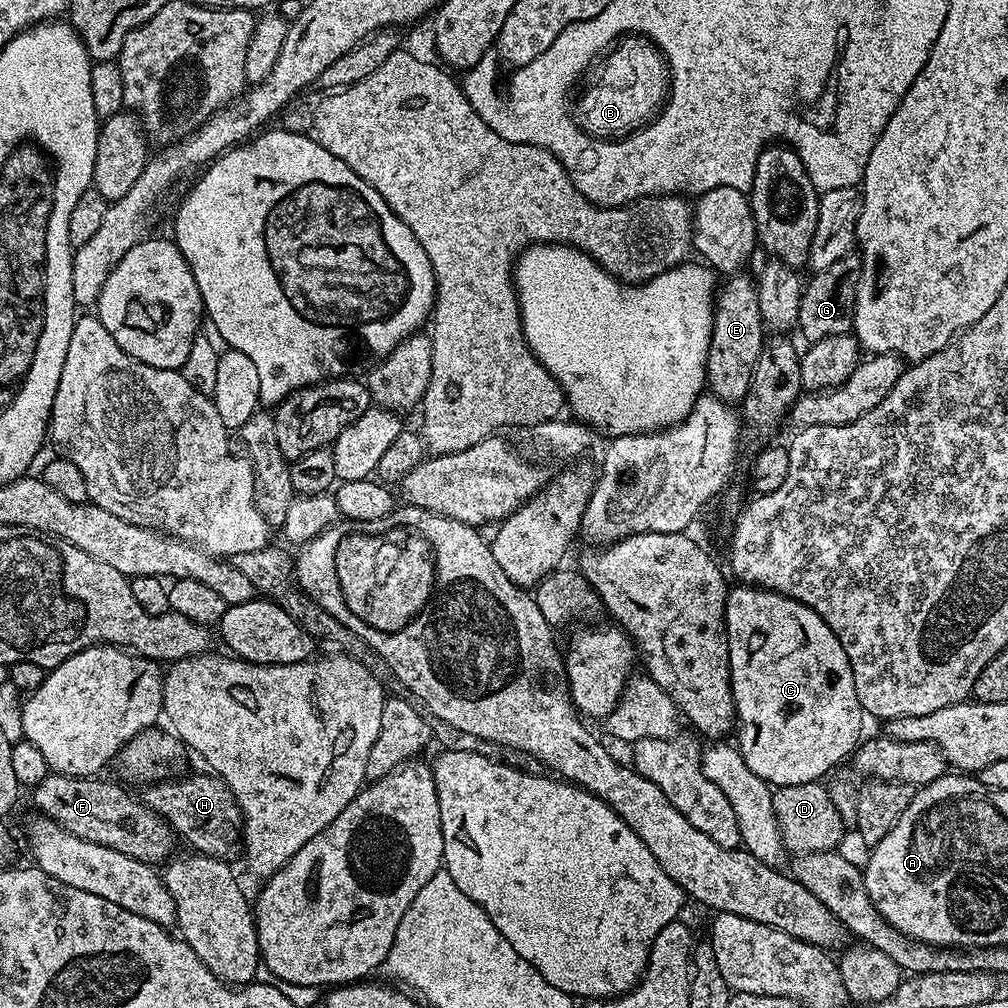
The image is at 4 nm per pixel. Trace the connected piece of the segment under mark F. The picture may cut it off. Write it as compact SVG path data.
M49 774L41 784L31 789L35 811L58 822L70 830L70 834L86 838L86 842L110 846L110 850L118 850L118 854L130 854L130 858L138 858L153 866L163 865L177 851L178 836L172 827L137 797L136 801L123 788L123 783L100 779L104 778Z

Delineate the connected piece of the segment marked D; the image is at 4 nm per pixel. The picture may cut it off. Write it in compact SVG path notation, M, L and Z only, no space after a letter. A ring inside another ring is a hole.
M823 783L799 784L776 788L772 794L774 802L774 818L778 822L780 836L784 839L784 847L797 857L815 852L831 852L839 849L840 839L846 832L846 826L834 810L834 802L830 802L830 794Z

